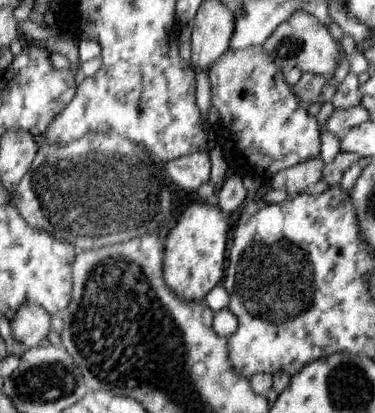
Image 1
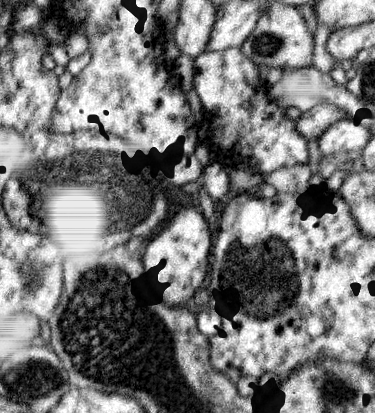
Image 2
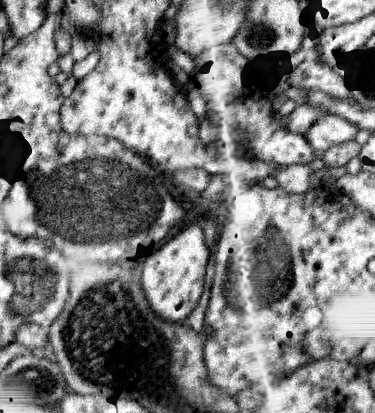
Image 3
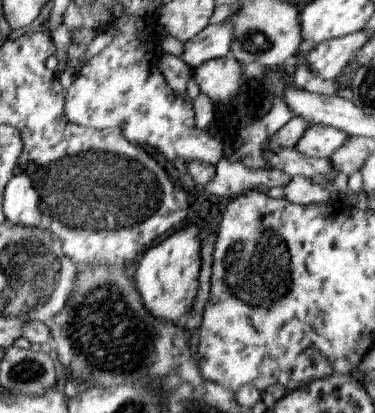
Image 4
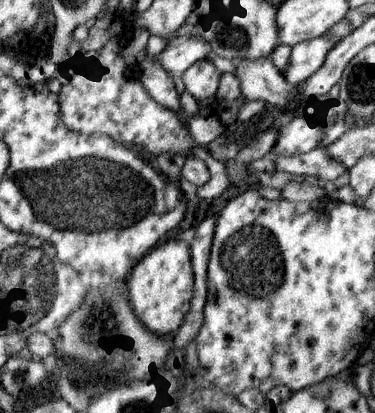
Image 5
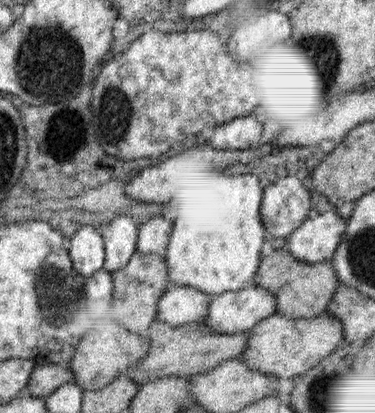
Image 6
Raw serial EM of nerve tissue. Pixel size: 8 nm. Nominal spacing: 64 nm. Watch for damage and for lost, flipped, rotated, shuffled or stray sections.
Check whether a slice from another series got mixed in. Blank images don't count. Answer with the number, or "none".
6

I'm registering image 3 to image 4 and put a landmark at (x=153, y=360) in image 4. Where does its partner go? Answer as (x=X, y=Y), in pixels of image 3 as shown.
(x=155, y=368)

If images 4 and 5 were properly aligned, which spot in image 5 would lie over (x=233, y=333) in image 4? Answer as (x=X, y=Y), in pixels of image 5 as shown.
(x=231, y=333)

